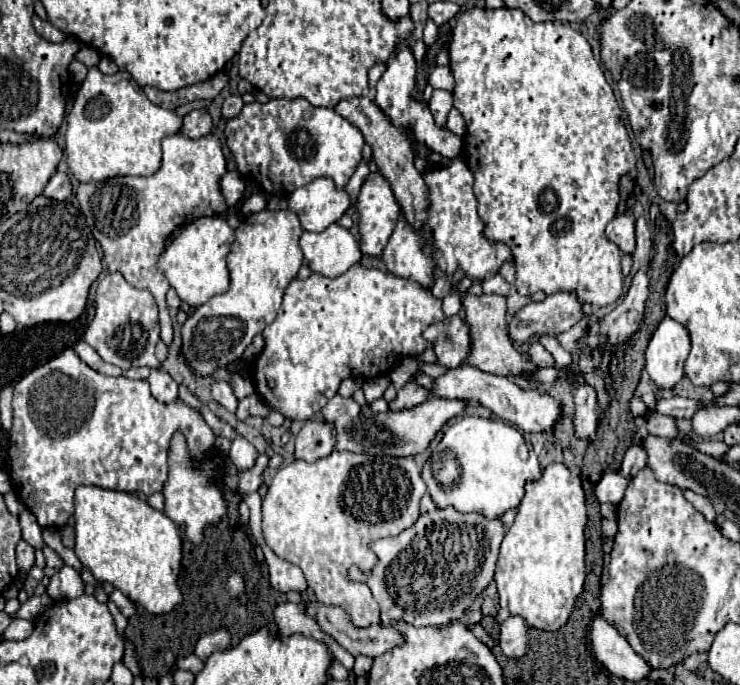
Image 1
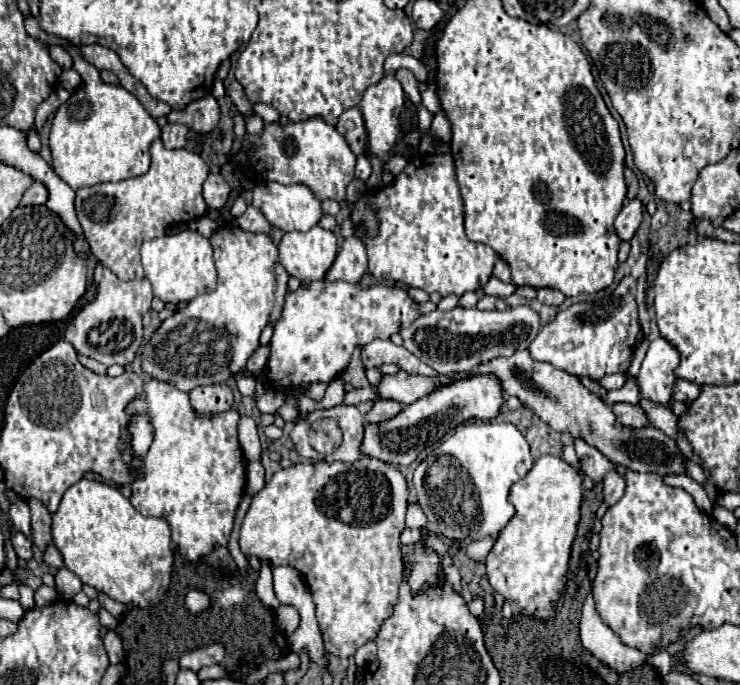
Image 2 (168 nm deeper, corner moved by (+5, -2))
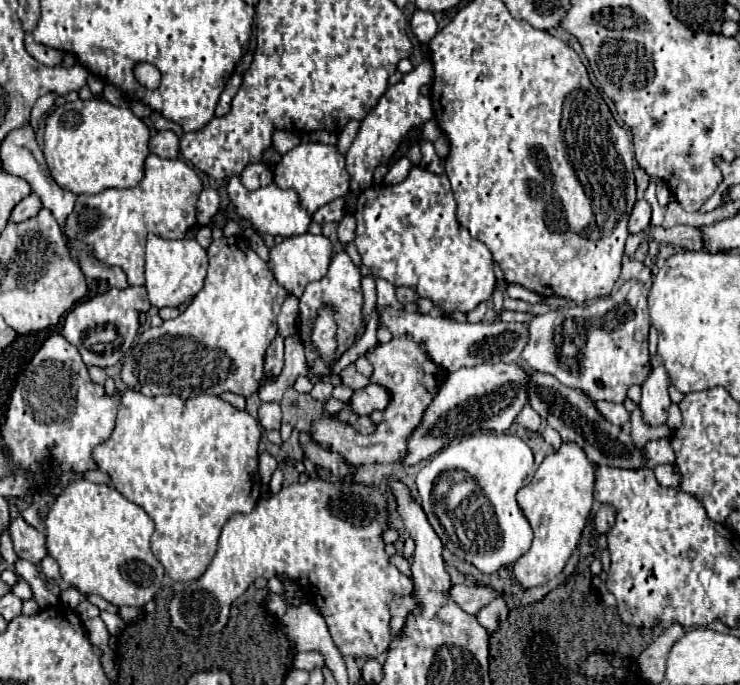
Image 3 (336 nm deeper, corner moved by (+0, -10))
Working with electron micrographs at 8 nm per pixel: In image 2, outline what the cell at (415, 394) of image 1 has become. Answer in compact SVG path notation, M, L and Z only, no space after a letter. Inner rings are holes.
M376 400L374 408L364 414L364 420L366 420L368 424L380 424L380 422L384 422L384 420L394 418L400 410L402 410L402 404L398 404L398 402L394 402L394 400Z

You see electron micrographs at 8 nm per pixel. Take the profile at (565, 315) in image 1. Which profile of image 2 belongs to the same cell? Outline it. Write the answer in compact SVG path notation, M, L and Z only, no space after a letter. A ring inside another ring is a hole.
M516 306L506 310L478 310L478 308L460 308L448 312L428 312L418 316L408 326L400 328L404 348L420 358L424 364L432 366L438 374L456 374L472 372L476 366L498 358L512 356L518 350L526 350L530 340L538 334L540 318L530 306Z

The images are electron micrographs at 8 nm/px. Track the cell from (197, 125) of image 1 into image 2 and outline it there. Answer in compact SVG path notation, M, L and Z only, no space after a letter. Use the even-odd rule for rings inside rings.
M166 124L160 130L162 130L160 140L166 148L184 148L186 132L188 132L188 128L184 124Z

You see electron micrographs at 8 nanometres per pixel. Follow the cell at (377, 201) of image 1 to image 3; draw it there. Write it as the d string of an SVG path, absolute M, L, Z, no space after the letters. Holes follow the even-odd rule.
M339 252L337 256L333 256L331 260L331 266L329 266L329 272L319 280L319 282L311 282L303 296L301 296L301 302L299 302L299 310L301 310L301 336L305 340L305 354L307 354L307 362L311 366L311 370L315 374L329 374L331 368L321 362L315 352L313 352L313 346L307 342L307 336L309 336L309 330L311 330L311 322L313 318L317 316L317 308L321 304L331 304L335 308L335 320L337 320L337 326L339 326L339 332L337 332L337 342L339 342L339 350L337 350L337 356L341 356L345 350L351 348L351 344L355 342L355 334L361 326L361 308L363 308L363 292L361 292L361 270L359 266L347 256L347 252Z

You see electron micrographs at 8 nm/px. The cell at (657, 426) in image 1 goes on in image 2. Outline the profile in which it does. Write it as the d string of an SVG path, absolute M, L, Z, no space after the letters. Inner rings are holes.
M618 402L618 404L612 404L610 408L612 408L614 416L616 416L624 426L644 428L644 426L648 426L648 424L650 424L650 422L648 422L648 416L646 416L646 414L644 414L644 410L642 410L642 408L638 408L638 406Z

